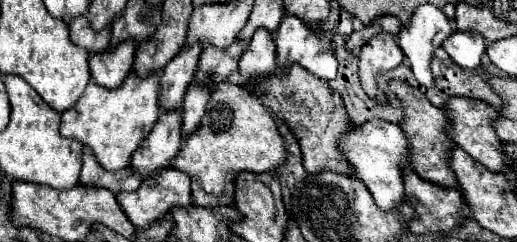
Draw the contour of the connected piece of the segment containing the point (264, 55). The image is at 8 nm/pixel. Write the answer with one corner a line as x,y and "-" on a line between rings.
260,28
262,32
256,32
256,36
252,36
252,42
248,46
248,50
244,52
244,56
240,58
240,86
252,86
256,82
256,78
260,76
272,76
276,72
276,50
274,50
274,38
268,36
268,32
264,32
264,28

